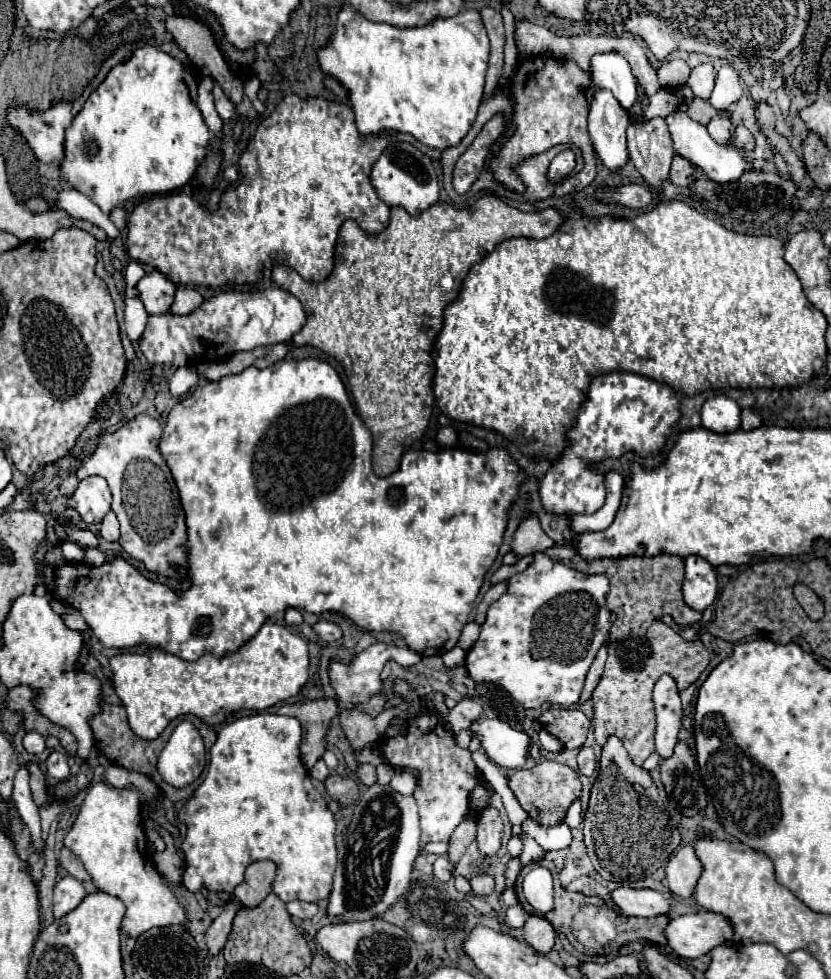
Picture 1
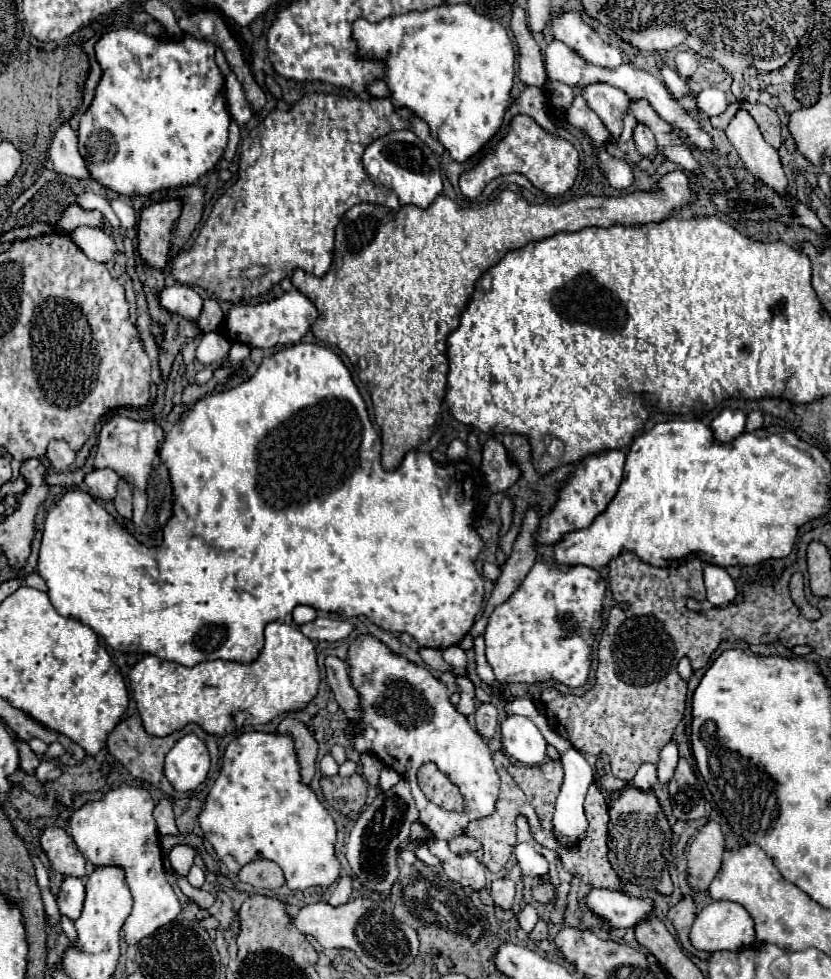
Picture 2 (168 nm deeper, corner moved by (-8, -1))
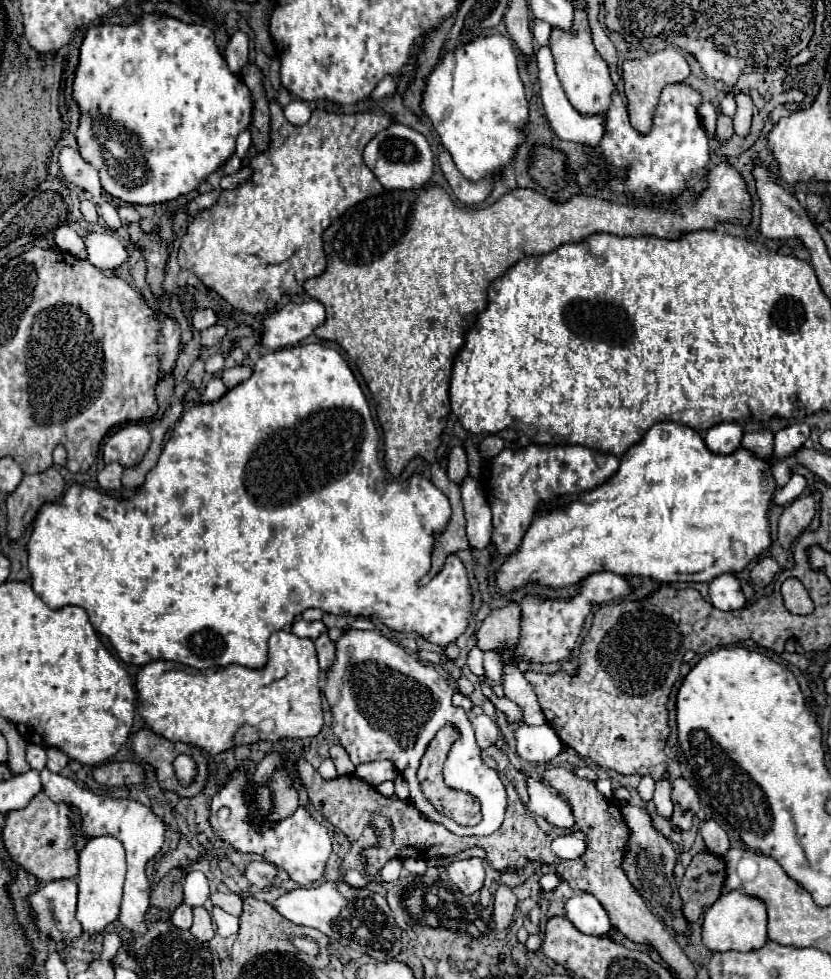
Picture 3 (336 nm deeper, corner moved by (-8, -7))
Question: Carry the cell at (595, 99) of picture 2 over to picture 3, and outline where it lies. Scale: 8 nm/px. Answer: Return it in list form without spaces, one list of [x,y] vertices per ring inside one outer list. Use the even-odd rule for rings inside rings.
[[[581,3],[575,7],[575,31],[577,31],[575,35],[563,33],[561,29],[553,29],[553,33],[551,33],[551,51],[553,51],[553,59],[557,65],[557,75],[561,79],[561,85],[565,89],[571,105],[579,113],[583,113],[583,115],[605,113],[611,105],[615,85],[609,77],[609,69],[607,69],[605,61],[599,57],[599,53],[595,51],[595,47],[591,43],[587,17],[585,17]]]

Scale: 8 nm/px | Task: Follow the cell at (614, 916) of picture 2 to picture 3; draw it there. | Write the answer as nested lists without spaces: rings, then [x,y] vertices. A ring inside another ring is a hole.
[[[579,893],[577,897],[571,897],[565,905],[567,919],[585,935],[607,935],[613,925],[603,909],[603,905],[591,895],[591,893]]]

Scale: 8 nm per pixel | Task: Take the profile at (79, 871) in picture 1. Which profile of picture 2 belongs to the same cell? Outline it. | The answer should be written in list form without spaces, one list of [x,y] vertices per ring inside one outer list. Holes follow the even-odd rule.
[[[45,827],[39,833],[39,843],[45,855],[51,861],[51,869],[61,875],[73,875],[73,877],[85,877],[87,865],[83,861],[81,851],[73,843],[73,837],[67,835],[65,829],[59,827]]]

